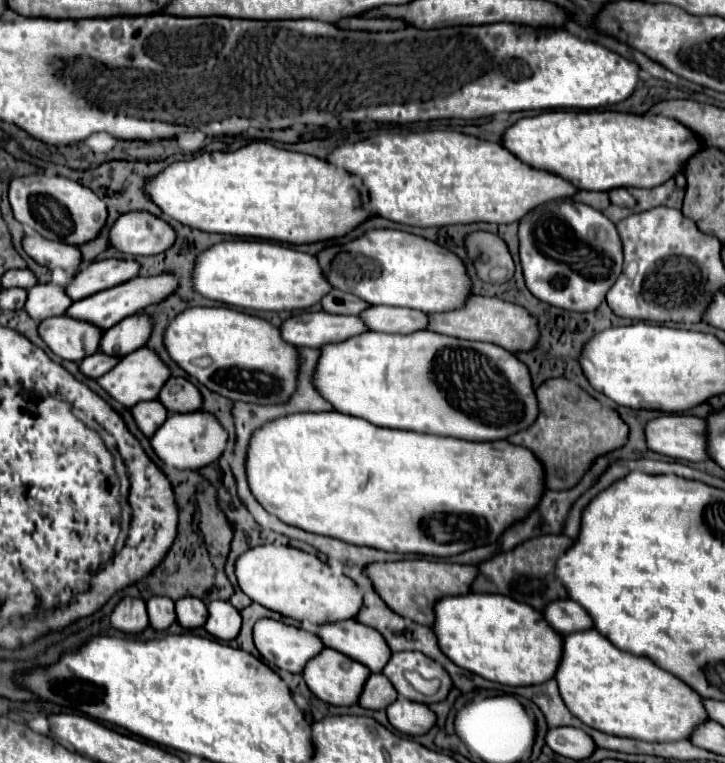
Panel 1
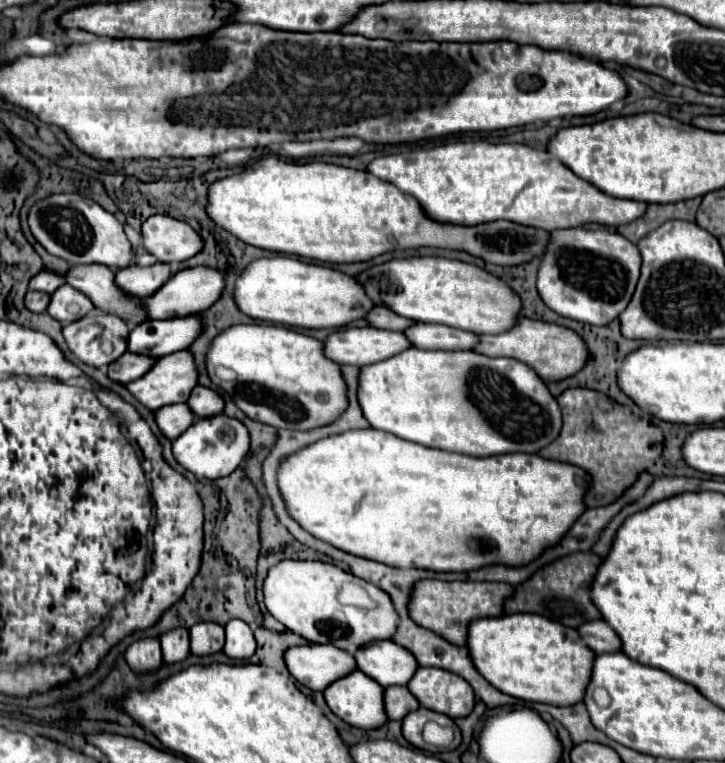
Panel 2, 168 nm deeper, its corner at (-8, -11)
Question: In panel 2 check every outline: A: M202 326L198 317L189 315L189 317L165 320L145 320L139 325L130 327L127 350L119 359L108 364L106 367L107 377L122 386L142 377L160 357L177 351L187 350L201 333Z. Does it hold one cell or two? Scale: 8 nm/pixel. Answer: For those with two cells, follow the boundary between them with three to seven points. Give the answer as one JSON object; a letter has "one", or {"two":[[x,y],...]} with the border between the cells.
{"A":{"two":[[126,350],[142,354],[157,359]]}}

